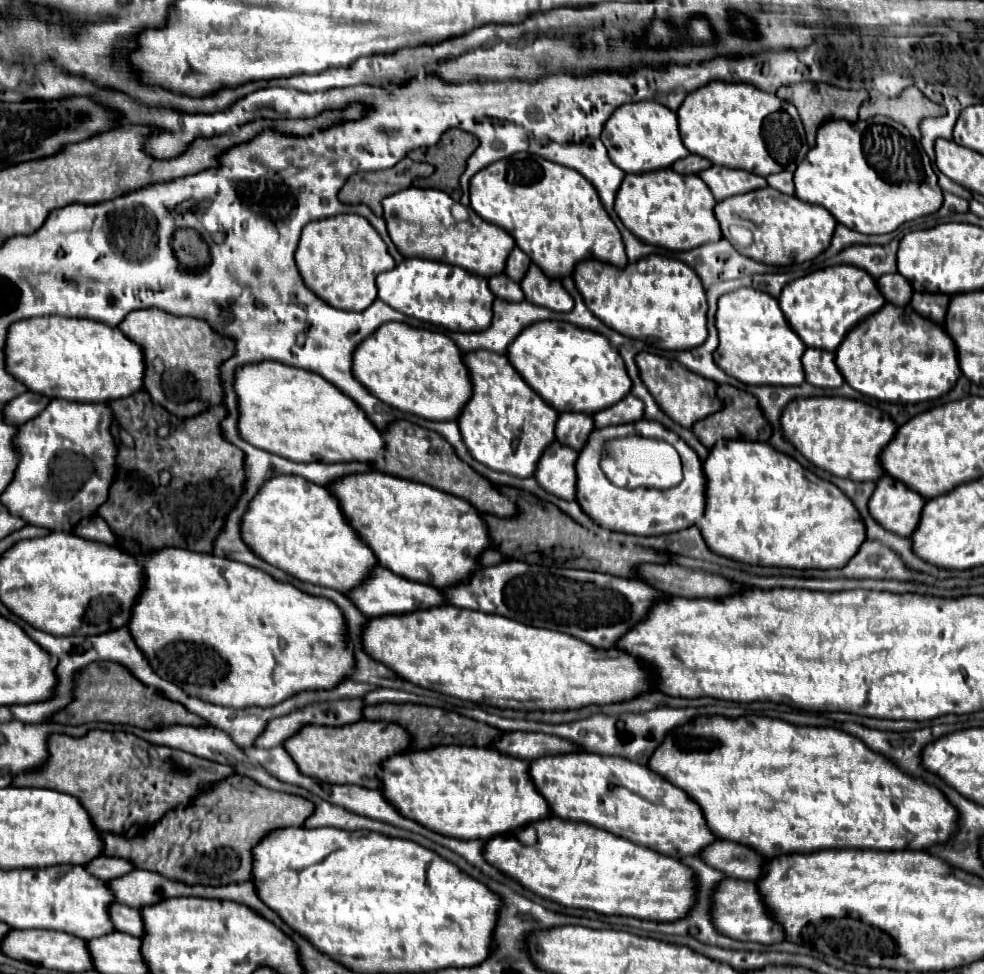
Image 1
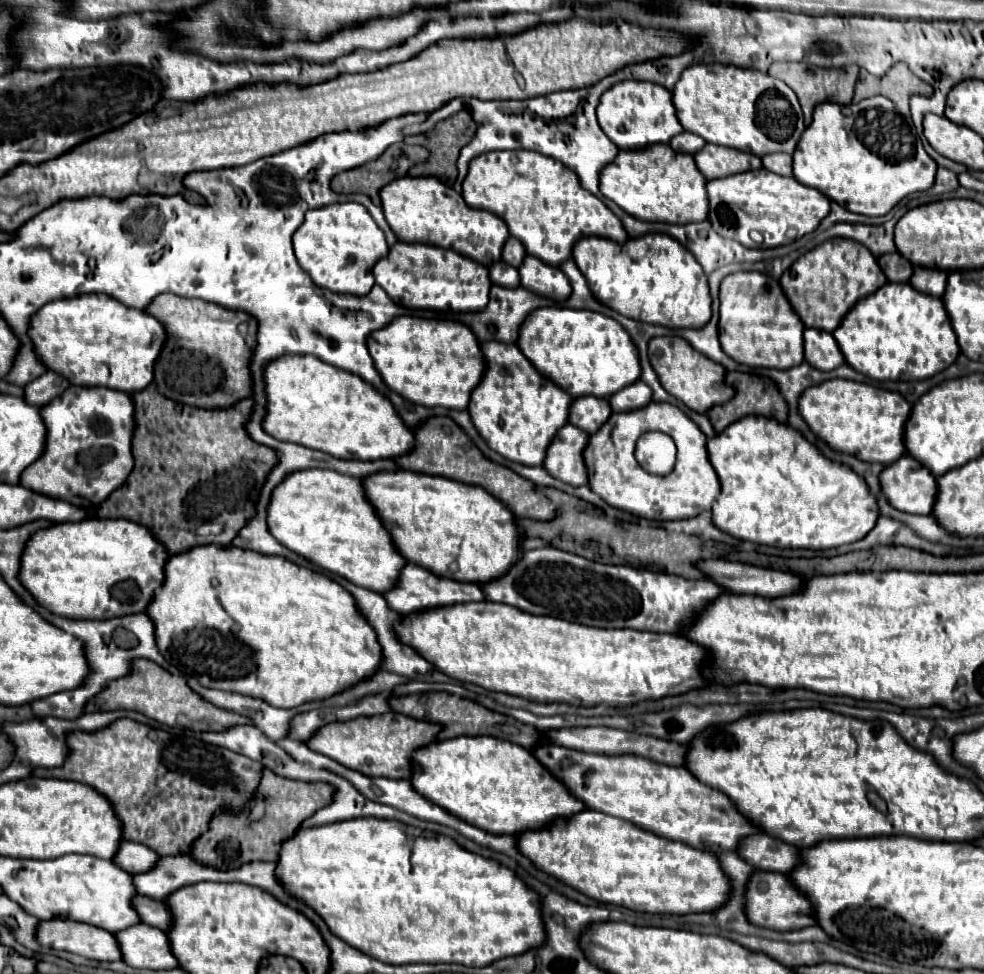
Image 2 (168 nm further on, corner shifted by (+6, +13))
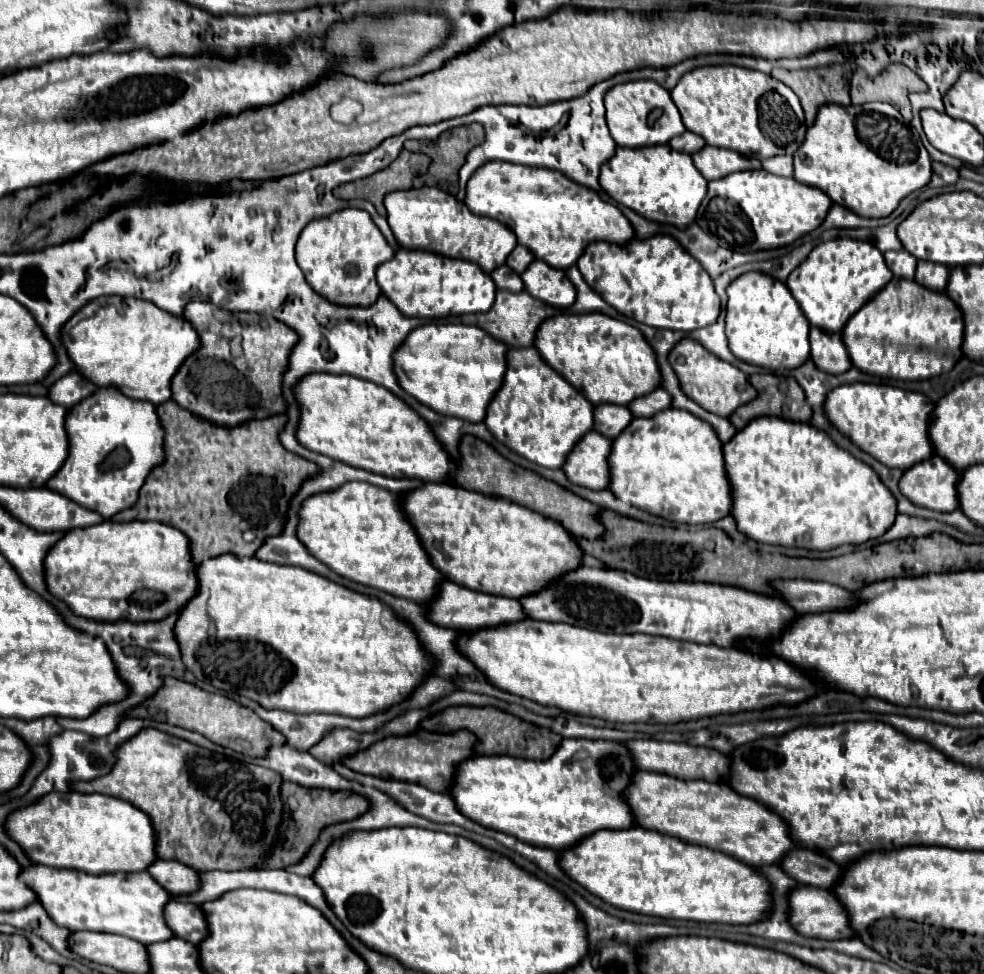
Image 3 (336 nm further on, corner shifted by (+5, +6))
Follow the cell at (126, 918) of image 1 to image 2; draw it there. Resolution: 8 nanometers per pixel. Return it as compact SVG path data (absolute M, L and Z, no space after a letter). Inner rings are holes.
M136 895L134 897L134 909L138 909L138 913L142 913L142 923L154 925L162 931L166 931L170 927L170 913L168 913L168 907L164 901Z

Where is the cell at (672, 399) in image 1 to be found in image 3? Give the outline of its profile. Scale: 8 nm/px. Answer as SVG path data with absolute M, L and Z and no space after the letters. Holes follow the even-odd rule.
M689 338L681 340L675 346L669 360L671 360L673 370L679 376L683 392L691 400L695 400L699 406L703 406L705 410L709 410L717 416L729 418L731 412L735 412L735 408L739 408L739 406L751 402L753 398L757 398L757 390L751 386L745 372L741 372L739 368L735 368L733 364L729 364L725 360L719 360L715 354L707 352L707 348L703 348L695 340L689 340Z

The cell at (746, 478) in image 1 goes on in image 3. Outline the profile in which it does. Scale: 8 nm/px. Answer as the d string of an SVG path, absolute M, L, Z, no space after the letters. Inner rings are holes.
M775 416L755 418L739 430L725 446L725 466L733 488L733 518L737 528L757 542L801 546L809 550L829 550L841 544L861 544L871 536L885 534L897 516L895 496L879 480L875 470L839 448L827 432L811 424L791 422Z

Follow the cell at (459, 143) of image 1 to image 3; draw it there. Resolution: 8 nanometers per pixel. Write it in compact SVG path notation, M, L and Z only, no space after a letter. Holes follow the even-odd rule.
M469 124L469 126L459 126L459 128L453 128L453 130L447 130L443 132L437 140L433 142L427 142L427 140L407 140L405 142L405 148L411 150L411 152L423 152L431 158L431 164L429 164L429 172L425 174L423 178L423 186L437 186L439 190L445 190L445 192L451 192L451 194L457 194L459 192L459 168L463 166L467 154L485 140L485 132L483 132L483 126L481 124Z

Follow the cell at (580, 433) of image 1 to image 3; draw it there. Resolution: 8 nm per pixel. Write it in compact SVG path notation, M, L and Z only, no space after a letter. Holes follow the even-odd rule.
M617 404L595 406L595 430L611 440L615 440L631 420L633 416L631 412L627 412L627 406L617 406Z

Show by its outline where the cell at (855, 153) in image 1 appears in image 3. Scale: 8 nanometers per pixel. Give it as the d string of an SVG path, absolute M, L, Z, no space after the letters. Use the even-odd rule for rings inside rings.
M869 102L861 106L825 104L817 112L815 124L807 130L805 142L795 152L795 180L823 190L833 202L851 208L859 216L883 218L911 192L923 188L931 180L931 158L921 144L919 134L903 120L897 108L887 102Z

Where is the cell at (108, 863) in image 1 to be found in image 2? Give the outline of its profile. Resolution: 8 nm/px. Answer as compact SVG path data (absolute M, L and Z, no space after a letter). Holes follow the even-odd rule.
M122 841L116 855L112 857L112 863L118 865L120 869L126 869L128 873L144 873L152 869L156 861L158 861L156 851L132 841Z

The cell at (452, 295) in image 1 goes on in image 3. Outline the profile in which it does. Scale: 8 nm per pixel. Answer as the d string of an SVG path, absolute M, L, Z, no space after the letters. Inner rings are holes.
M399 248L393 256L393 260L383 262L377 268L377 282L383 290L383 294L403 312L405 316L415 318L443 318L443 316L461 316L461 314L475 314L475 312L487 312L495 302L495 282L487 272L483 272L477 264L465 262L465 260L451 260L433 252L423 250L403 250Z

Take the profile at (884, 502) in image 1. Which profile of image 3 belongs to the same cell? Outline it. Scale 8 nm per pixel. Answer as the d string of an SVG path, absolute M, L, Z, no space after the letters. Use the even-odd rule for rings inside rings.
M933 454L903 474L901 490L913 504L953 512L959 508L959 496L955 496L955 480L959 480L959 476L961 474L947 460Z

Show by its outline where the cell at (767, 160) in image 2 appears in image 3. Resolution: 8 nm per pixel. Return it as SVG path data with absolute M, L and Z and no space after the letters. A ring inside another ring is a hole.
M773 156L763 160L763 168L777 176L793 176L793 156Z

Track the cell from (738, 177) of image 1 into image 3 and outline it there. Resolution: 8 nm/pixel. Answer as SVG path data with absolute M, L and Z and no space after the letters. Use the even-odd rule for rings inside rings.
M705 146L699 152L695 152L693 164L707 180L719 180L739 170L761 168L761 162L757 158L747 158L735 150L725 150L725 148L715 148L715 146Z

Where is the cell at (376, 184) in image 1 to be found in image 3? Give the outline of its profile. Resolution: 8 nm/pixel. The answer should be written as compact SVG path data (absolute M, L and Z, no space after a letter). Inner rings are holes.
M401 150L399 158L391 166L375 172L373 176L349 184L341 184L333 192L337 198L369 200L379 212L379 216L385 216L383 196L393 190L409 190L413 186L413 178L417 174L425 174L427 166L429 166L429 158L425 154L413 154L409 150Z

